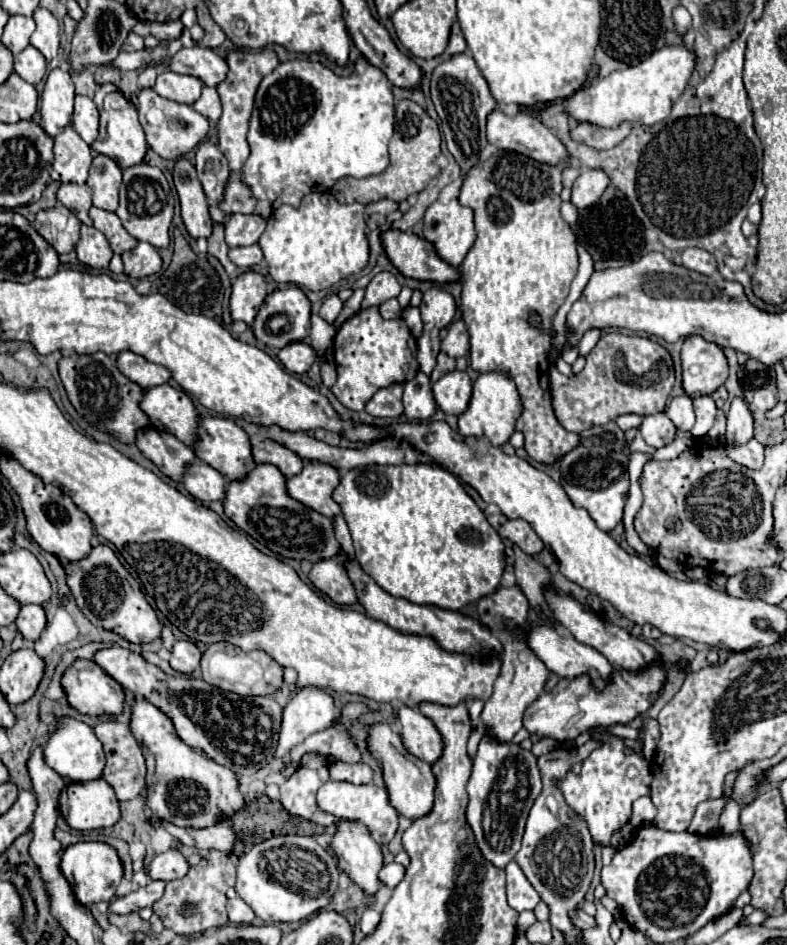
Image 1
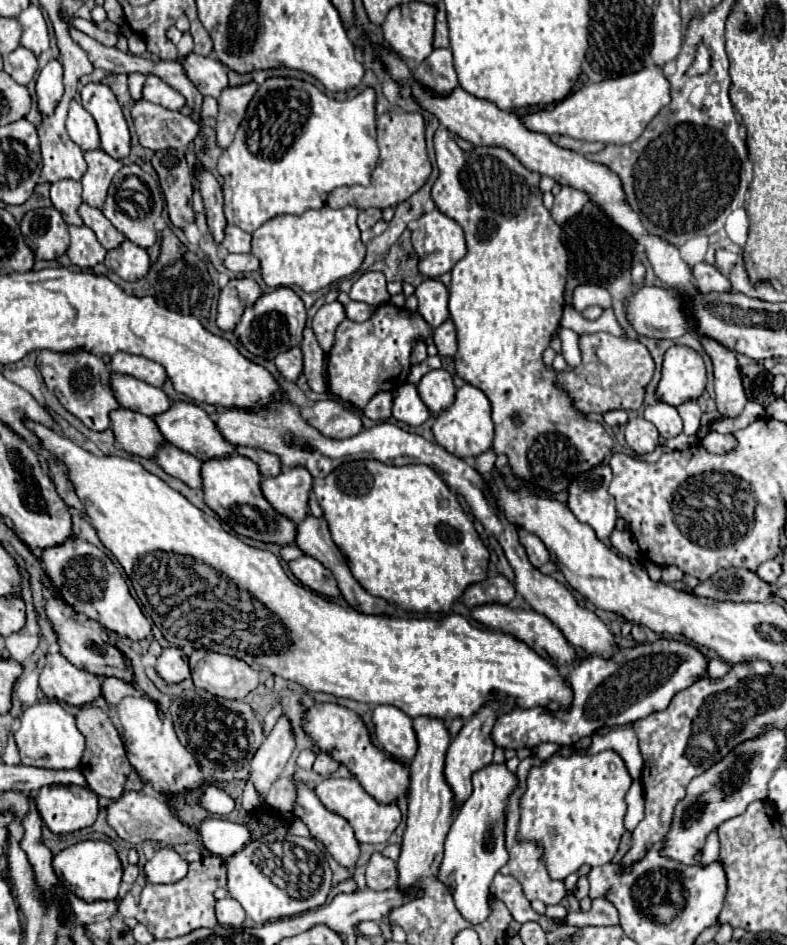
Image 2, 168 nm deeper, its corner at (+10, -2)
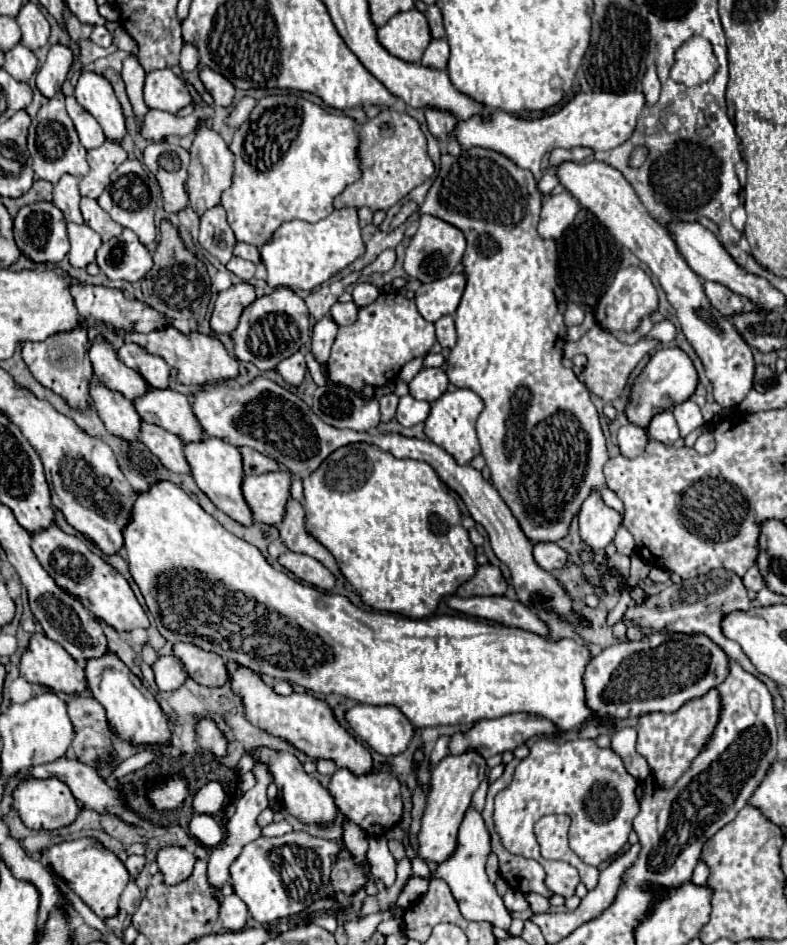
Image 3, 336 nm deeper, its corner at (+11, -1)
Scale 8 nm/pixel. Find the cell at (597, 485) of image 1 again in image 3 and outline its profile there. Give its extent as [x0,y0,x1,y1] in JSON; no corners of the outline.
[578,489,622,549]

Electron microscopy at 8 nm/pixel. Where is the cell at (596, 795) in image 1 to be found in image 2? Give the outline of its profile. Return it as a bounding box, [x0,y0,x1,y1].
[519,750,631,880]

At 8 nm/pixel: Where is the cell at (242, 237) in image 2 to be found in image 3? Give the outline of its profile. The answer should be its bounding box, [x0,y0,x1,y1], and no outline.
[234,243,260,263]

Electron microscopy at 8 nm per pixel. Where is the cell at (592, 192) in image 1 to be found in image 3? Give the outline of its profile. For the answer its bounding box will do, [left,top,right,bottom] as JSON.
[538,191,580,239]

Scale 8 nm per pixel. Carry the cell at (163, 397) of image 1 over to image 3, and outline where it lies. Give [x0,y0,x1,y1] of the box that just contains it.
[90,337,148,401]

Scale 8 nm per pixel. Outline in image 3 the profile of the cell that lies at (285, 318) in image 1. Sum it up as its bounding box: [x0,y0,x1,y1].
[232,287,310,369]

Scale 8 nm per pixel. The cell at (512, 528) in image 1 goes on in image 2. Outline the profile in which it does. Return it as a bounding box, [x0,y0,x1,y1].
[521,534,551,566]

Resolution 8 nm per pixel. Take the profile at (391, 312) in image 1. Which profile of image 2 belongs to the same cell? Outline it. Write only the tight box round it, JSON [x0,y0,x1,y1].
[345,300,375,322]

